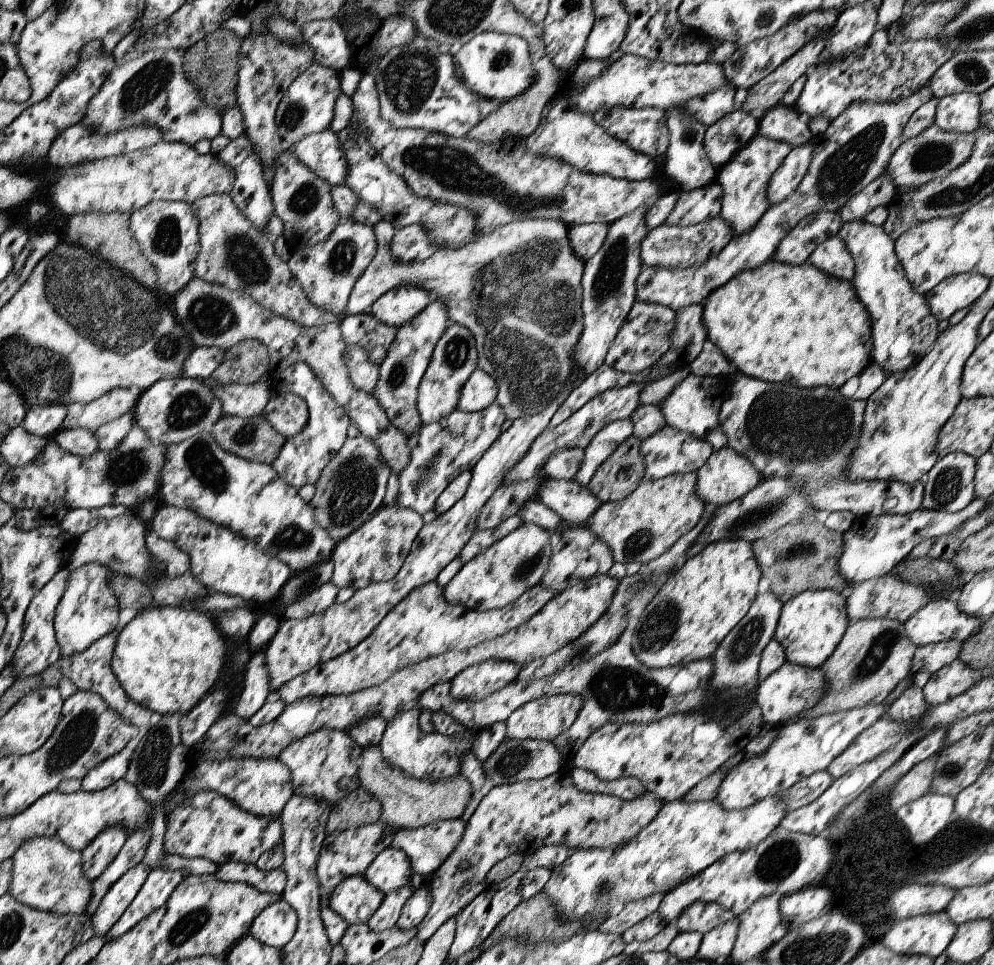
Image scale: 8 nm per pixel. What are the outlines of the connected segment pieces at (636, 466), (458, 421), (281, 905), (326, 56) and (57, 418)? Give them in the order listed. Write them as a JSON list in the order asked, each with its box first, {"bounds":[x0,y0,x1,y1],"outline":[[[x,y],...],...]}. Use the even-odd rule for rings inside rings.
[{"bounds":[588,435,645,502],"outline":[[[636,435],[630,436],[593,474],[588,488],[600,502],[624,500],[638,488],[645,472],[640,444]]]},{"bounds":[397,401,505,515],"outline":[[[494,401],[480,412],[465,413],[456,409],[440,422],[422,425],[418,432],[407,436],[410,462],[398,476],[397,506],[415,510],[421,515],[434,510],[436,498],[446,490],[452,479],[466,470],[472,470],[496,442],[505,420],[504,410]]]},{"bounds":[249,898,298,949],"outline":[[[282,898],[260,912],[249,934],[266,946],[280,949],[292,940],[297,928],[298,912]]]},{"bounds":[302,18,350,72],"outline":[[[336,18],[314,20],[302,26],[304,40],[314,50],[316,64],[336,72],[350,65],[350,50],[346,34]]]},{"bounds":[24,403,67,438],"outline":[[[50,403],[33,408],[24,418],[24,430],[38,438],[54,438],[62,429],[62,423],[67,415],[67,405]]]}]

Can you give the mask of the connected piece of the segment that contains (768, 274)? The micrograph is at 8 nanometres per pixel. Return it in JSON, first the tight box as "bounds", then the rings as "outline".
{"bounds":[702,259,872,390],"outline":[[[770,259],[762,266],[753,268],[752,270],[744,270],[740,274],[736,274],[730,282],[725,282],[724,286],[716,288],[710,292],[710,296],[706,296],[706,300],[702,303],[704,312],[702,312],[702,324],[706,326],[706,334],[708,339],[714,342],[714,345],[726,356],[732,365],[746,376],[757,378],[763,381],[773,383],[791,384],[800,388],[836,388],[839,390],[850,378],[860,376],[860,373],[868,366],[871,360],[872,352],[872,324],[870,314],[866,310],[866,306],[860,302],[855,288],[851,281],[836,278],[835,275],[826,274],[823,270],[812,266],[806,262],[800,266],[792,266],[791,264],[782,264]]]}

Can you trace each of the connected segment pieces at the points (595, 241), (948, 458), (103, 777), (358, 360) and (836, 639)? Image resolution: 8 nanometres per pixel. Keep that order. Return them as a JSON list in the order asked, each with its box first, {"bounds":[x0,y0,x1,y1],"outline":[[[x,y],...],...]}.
[{"bounds":[567,223,609,262],"outline":[[[584,223],[570,225],[567,229],[574,254],[585,262],[600,250],[600,246],[602,246],[608,234],[609,225],[604,223]]]},{"bounds":[921,451,977,513],"outline":[[[962,451],[952,452],[938,459],[937,463],[927,472],[924,481],[924,500],[921,509],[946,511],[949,513],[964,510],[975,499],[975,466],[977,459]]]},{"bounds":[81,737,139,792],"outline":[[[139,737],[133,738],[124,750],[120,750],[120,754],[114,754],[108,760],[104,760],[100,766],[92,769],[81,780],[81,788],[90,792],[101,791],[124,777],[128,770],[128,764],[130,764],[132,750],[138,746],[138,742]]]},{"bounds":[346,343,379,394],"outline":[[[346,343],[346,366],[356,390],[373,394],[379,381],[379,365],[368,358],[362,346]]]},{"bounds":[775,589,849,668],"outline":[[[808,589],[783,604],[775,639],[784,648],[788,662],[808,668],[820,668],[834,654],[849,623],[847,599],[840,592],[832,589]]]}]

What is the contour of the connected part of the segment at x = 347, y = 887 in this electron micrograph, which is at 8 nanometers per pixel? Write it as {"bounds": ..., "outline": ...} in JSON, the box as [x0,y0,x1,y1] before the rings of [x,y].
{"bounds":[330,876,384,925],"outline":[[[350,876],[332,889],[330,908],[349,925],[364,924],[380,908],[384,894],[363,876]]]}

